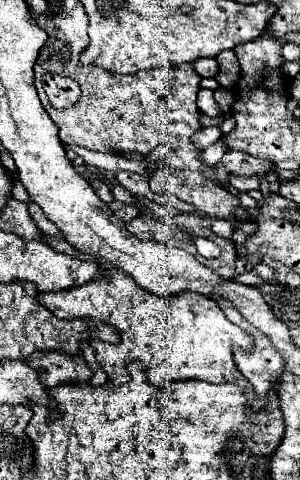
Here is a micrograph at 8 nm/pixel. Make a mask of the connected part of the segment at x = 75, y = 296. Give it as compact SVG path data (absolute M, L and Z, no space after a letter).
M45 234L41 242L63 254L79 256L79 260L97 260L99 266L103 266L103 274L107 274L107 278L95 278L95 282L85 282L83 286L73 286L71 290L41 292L39 304L43 304L57 318L99 318L119 330L119 344L105 344L100 340L91 342L97 362L103 366L107 376L115 380L115 384L127 382L125 360L139 360L147 362L147 380L157 388L187 378L215 384L237 382L245 388L251 386L235 365L231 350L235 344L243 350L251 350L253 338L239 326L231 324L223 310L217 306L217 302L195 292L183 292L173 296L151 294L139 288L133 278L119 272L115 264L105 262L105 258L95 258L91 254L87 256L69 242L57 240L49 234Z

